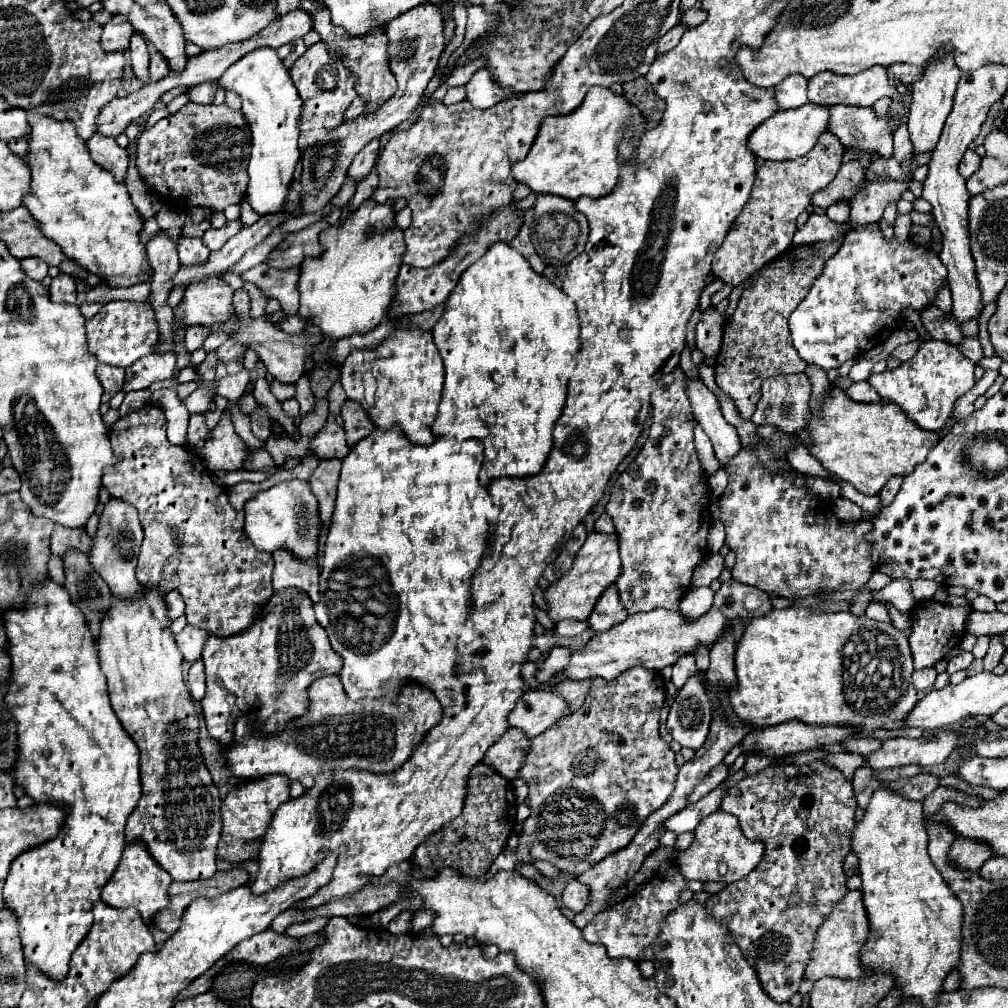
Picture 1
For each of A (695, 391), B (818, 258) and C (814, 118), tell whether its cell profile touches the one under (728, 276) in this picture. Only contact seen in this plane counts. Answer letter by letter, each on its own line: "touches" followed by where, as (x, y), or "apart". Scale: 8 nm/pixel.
A: apart
B: touches (774, 258)
C: touches (801, 154)

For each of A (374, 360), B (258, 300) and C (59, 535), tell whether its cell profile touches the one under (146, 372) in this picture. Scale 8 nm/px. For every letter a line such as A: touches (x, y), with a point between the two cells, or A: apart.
A: apart
B: apart
C: apart

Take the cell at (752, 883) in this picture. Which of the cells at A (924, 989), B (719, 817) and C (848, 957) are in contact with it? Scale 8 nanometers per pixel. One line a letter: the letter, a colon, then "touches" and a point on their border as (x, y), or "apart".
A: touches (852, 837)
B: touches (748, 838)
C: touches (817, 930)

